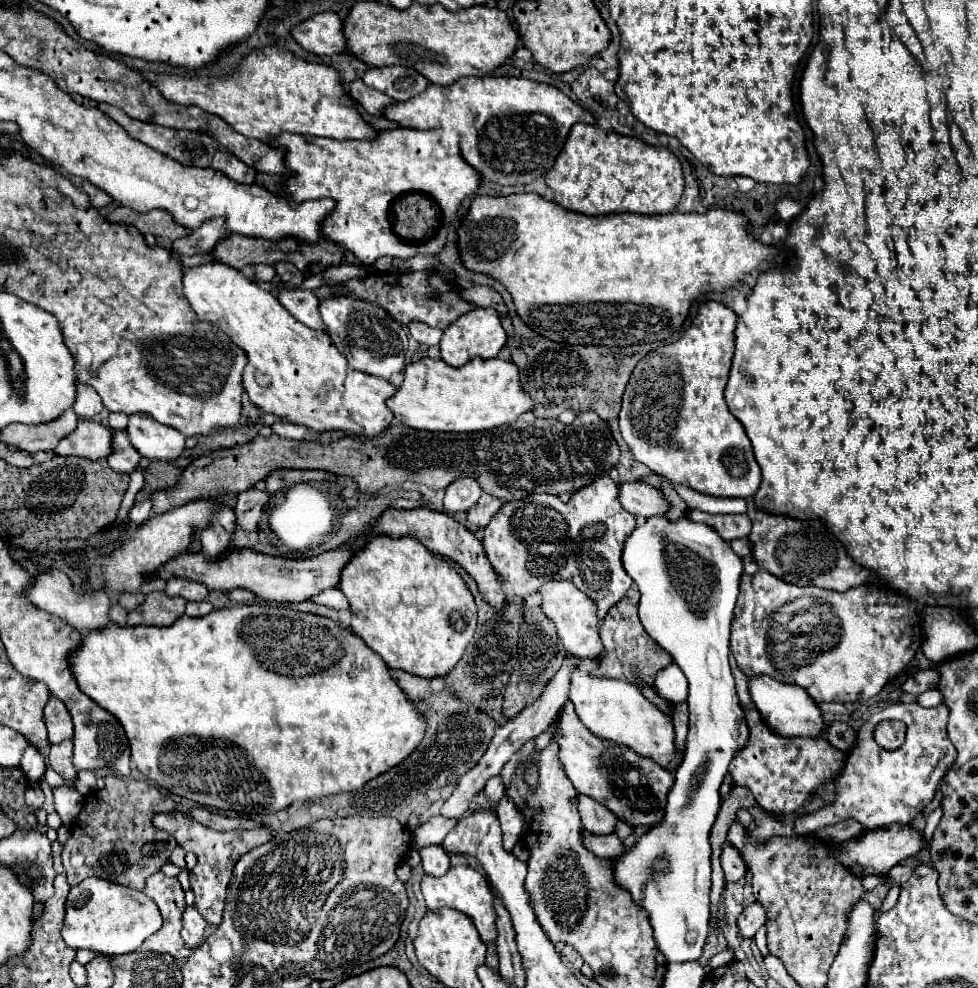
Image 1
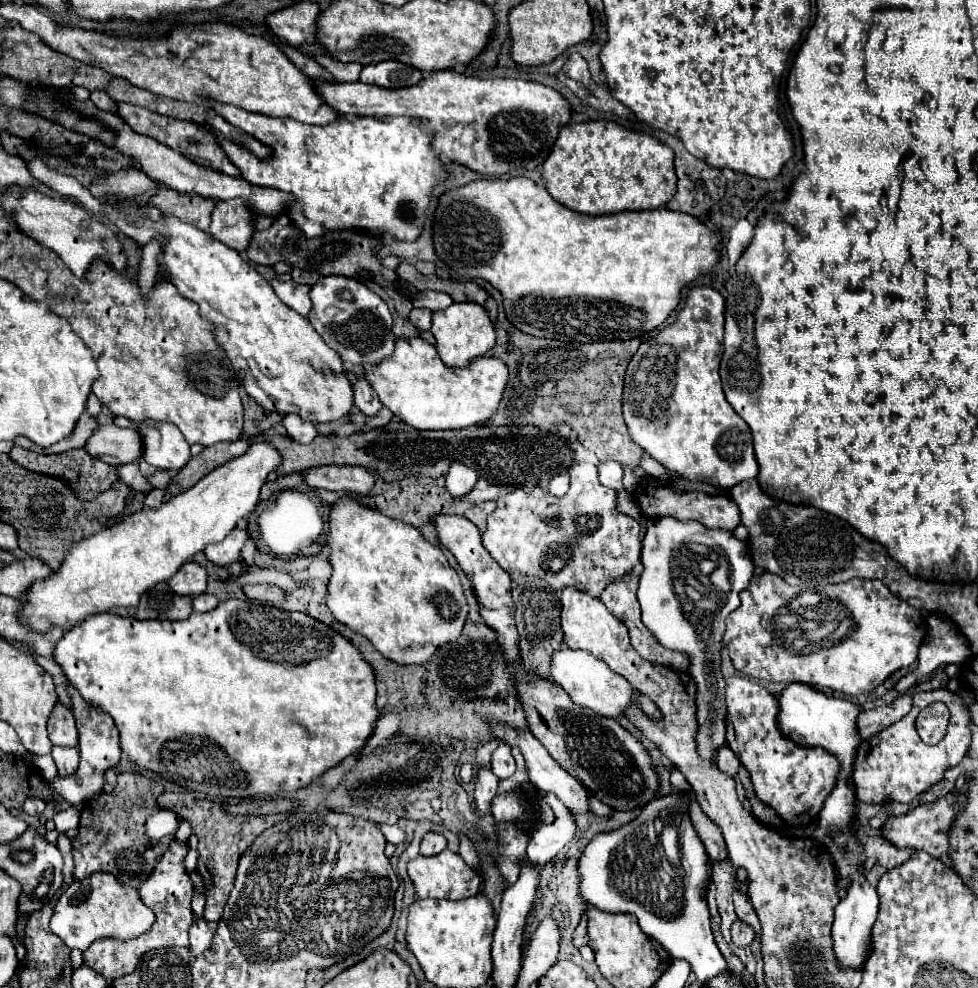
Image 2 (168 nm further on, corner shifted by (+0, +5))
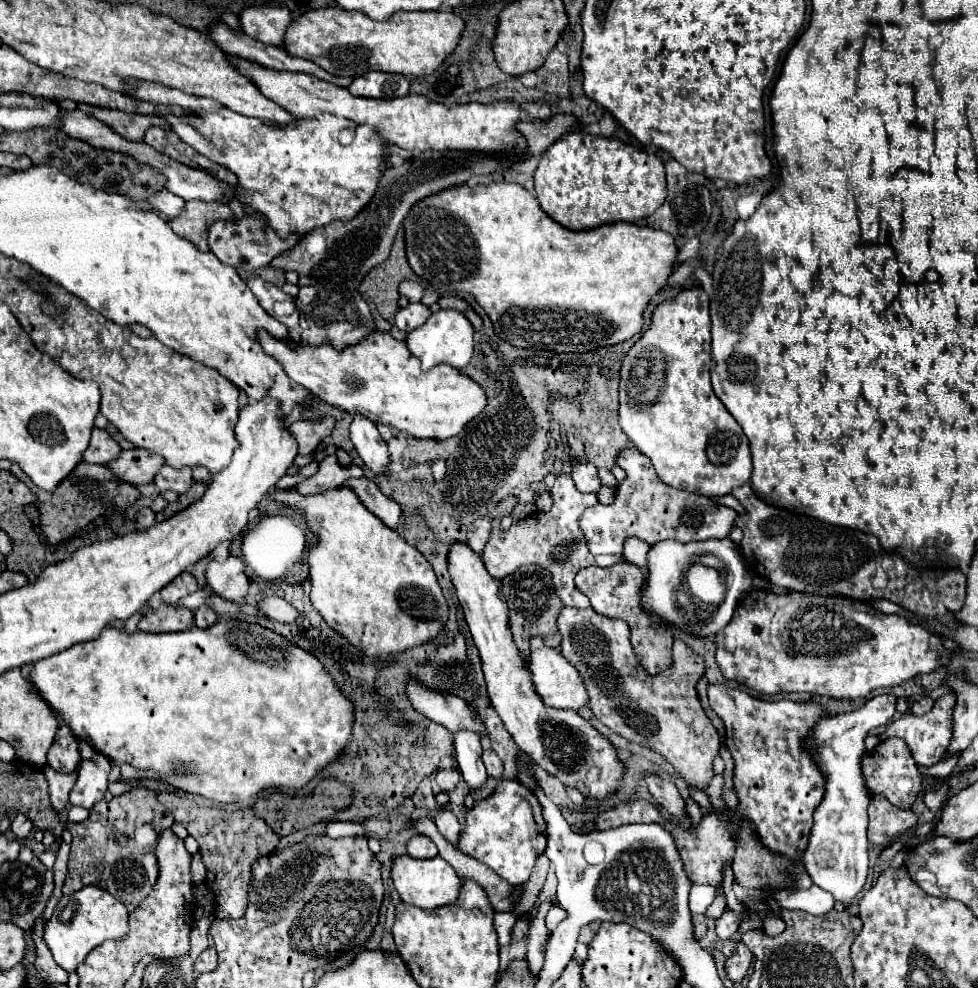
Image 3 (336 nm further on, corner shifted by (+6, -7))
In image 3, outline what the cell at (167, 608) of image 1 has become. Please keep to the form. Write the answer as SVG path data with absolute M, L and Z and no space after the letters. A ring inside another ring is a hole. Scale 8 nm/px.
M162 602L158 608L150 604L144 606L138 628L142 632L182 632L194 626L192 610L184 606L172 606Z

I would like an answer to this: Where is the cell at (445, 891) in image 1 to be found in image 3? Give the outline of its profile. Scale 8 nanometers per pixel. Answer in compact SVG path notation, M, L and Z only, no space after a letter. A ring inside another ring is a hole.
M408 854L398 856L392 866L392 880L404 902L418 908L428 908L428 910L456 902L462 886L462 880L458 878L458 874L440 856L428 858L428 860L416 860L416 858L410 858Z

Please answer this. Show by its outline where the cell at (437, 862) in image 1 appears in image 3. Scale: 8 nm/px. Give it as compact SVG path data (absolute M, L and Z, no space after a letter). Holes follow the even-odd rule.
M416 836L408 842L408 856L426 860L426 858L438 856L438 850L436 850L436 844L428 836Z

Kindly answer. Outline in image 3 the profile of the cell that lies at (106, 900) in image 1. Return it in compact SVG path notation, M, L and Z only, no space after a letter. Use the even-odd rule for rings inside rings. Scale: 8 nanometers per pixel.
M84 886L72 896L62 896L54 908L54 914L44 930L44 942L48 944L54 960L66 972L76 970L76 966L86 958L86 954L100 946L104 940L120 940L128 936L128 910L126 906L112 898L106 890L98 886Z

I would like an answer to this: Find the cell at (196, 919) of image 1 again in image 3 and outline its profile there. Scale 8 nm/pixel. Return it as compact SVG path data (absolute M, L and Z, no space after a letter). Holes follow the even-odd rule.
M206 948L194 962L194 970L196 972L212 972L216 968L216 950L214 948Z

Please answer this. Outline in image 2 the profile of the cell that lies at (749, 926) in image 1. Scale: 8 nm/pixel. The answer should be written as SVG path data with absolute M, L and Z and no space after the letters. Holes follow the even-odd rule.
M736 920L732 926L732 942L736 946L746 948L752 940L754 940L754 930L748 924L744 924L742 920Z

